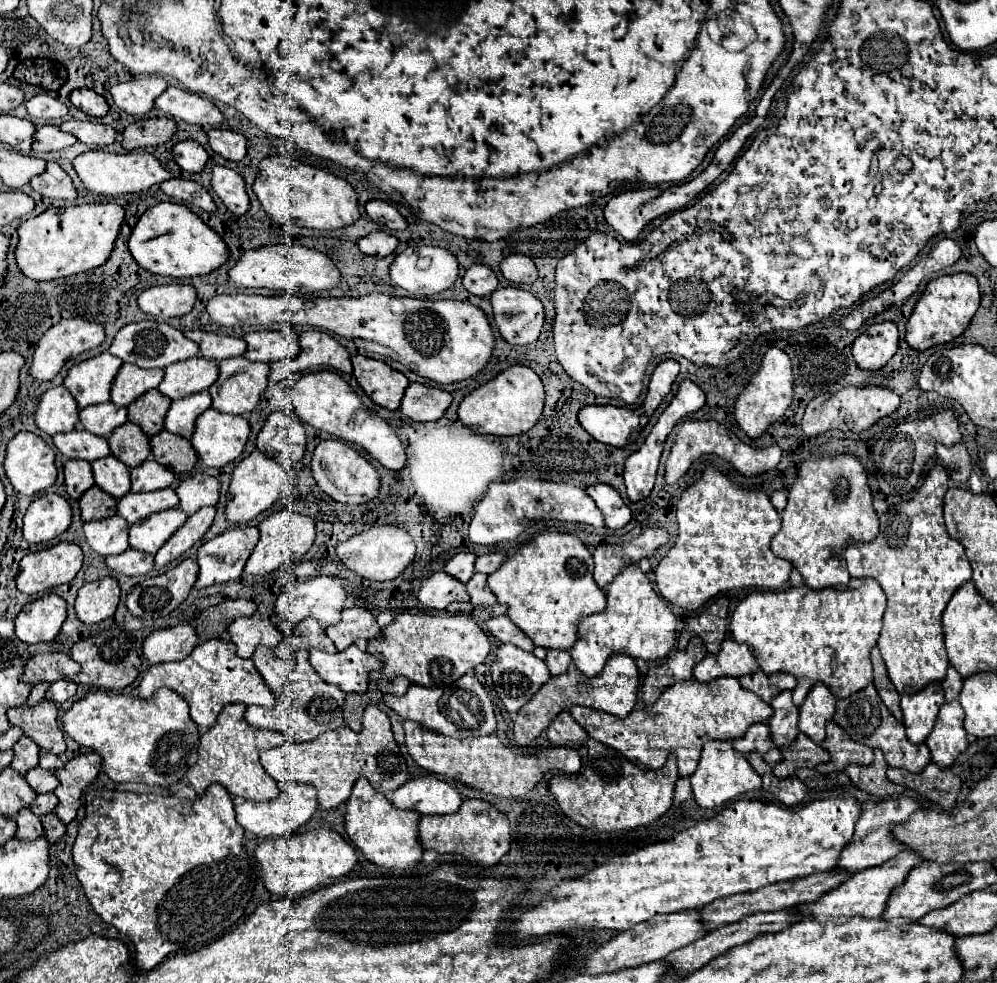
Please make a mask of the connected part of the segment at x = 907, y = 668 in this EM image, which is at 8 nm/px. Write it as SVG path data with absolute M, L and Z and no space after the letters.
M934 465L922 481L924 483L920 485L920 489L912 499L898 503L880 515L880 533L876 539L868 543L854 541L844 549L850 577L874 577L882 585L888 597L888 609L882 619L882 633L878 639L878 647L888 667L888 675L898 693L916 693L928 683L944 679L948 669L948 657L942 631L942 611L950 601L950 597L954 595L954 591L962 583L972 579L972 569L968 557L964 555L964 547L960 545L960 541L950 537L944 525L942 499L948 489L948 473L944 471L942 465Z

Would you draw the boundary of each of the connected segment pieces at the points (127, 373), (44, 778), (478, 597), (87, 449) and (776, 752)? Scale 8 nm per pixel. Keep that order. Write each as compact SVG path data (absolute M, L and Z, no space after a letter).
M124 363L114 377L110 401L116 407L126 407L134 399L138 399L142 393L158 387L162 377L164 377L162 369L140 369L136 365Z
M42 767L30 769L24 777L30 783L30 787L36 789L36 793L50 793L58 787L58 777L52 771L42 769Z
M474 573L472 579L466 583L466 589L468 589L470 601L474 605L484 605L486 607L486 605L496 603L496 597L492 595L492 591L486 585L486 575L484 573Z
M84 429L56 433L52 437L52 441L64 459L84 459L84 461L92 463L100 457L110 455L108 441L104 437L92 435L90 431L84 431Z
M754 723L748 727L746 735L740 739L732 741L732 747L738 753L750 753L750 751L758 751L766 763L778 763L782 759L782 753L778 747L774 747L774 743L770 741L768 735L768 725L766 723Z

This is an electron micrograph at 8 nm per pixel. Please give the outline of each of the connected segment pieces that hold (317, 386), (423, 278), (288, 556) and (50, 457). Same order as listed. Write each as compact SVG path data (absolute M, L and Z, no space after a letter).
M332 371L308 373L286 395L292 401L292 405L296 409L296 415L298 415L298 419L302 423L312 425L312 427L316 427L320 431L326 431L326 433L334 435L340 441L354 443L354 445L366 449L386 469L398 471L398 469L404 467L406 453L404 453L404 447L402 447L398 435L390 429L390 425L382 417L368 413L362 407L360 397L336 373L332 373Z
M432 245L408 247L400 255L396 255L394 263L390 265L390 277L398 287L406 289L414 297L430 297L430 295L442 293L454 285L454 281L458 277L458 261L450 251L446 251L442 247L432 247Z
M282 509L278 513L264 517L258 525L258 531L260 531L260 541L254 547L254 551L246 563L246 569L244 569L248 575L266 575L266 573L274 571L276 567L282 567L290 561L298 561L306 555L306 551L314 543L314 519L288 511L288 509Z
M20 431L8 443L4 471L18 493L40 493L56 481L54 451L38 435Z

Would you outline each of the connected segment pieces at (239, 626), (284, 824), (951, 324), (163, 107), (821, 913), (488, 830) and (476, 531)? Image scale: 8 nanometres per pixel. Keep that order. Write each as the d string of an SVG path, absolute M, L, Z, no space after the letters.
M258 617L236 619L228 627L228 635L236 645L236 653L244 659L252 657L256 645L260 643L268 647L276 647L282 641L282 633L270 621L264 621Z
M296 783L290 785L286 791L282 791L276 799L258 803L258 801L242 801L236 805L236 819L238 823L246 829L252 831L254 835L260 837L284 837L296 833L298 827L302 827L310 817L316 813L318 801L316 801L316 789L308 783Z
M954 273L954 275L942 275L932 279L924 293L920 295L918 303L914 305L914 311L906 325L906 341L910 347L924 351L932 345L942 345L958 337L974 317L980 303L980 289L978 279L970 273Z
M170 85L154 103L168 117L190 125L216 125L224 119L210 99L186 93L174 85Z
M902 851L900 855L892 857L890 861L882 863L882 865L876 865L876 867L868 867L860 873L854 873L852 879L848 879L846 883L842 883L840 887L828 891L822 899L814 901L814 903L804 903L804 905L798 905L800 911L808 911L808 915L812 915L814 919L820 919L824 921L826 917L832 917L832 915L846 915L846 917L852 917L852 915L864 915L864 917L882 917L884 915L884 909L886 909L886 901L890 899L892 891L896 887L900 887L908 873L920 865L924 859L916 853L916 851Z
M468 799L462 803L462 807L456 813L450 815L424 815L420 819L420 841L424 845L424 849L436 849L438 853L462 853L468 861L478 863L478 865L496 865L510 849L510 821L504 815L504 811L500 811L498 807L494 807L492 803L484 801L484 799Z
M520 477L514 481L496 481L488 485L484 499L476 505L468 537L476 545L496 545L502 541L514 541L524 531L524 519L560 519L604 527L600 509L586 495L584 489L574 487L570 483L552 483Z

